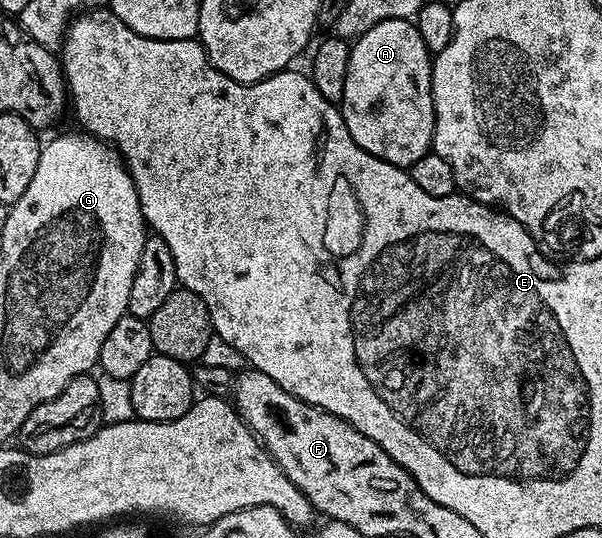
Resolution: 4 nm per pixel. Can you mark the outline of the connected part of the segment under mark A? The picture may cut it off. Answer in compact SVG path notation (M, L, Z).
M413 20L381 21L350 45L348 75L344 79L340 108L354 142L382 161L409 167L416 163L416 159L431 152L434 143L432 55L428 47L424 47L424 39L420 39L420 31Z

